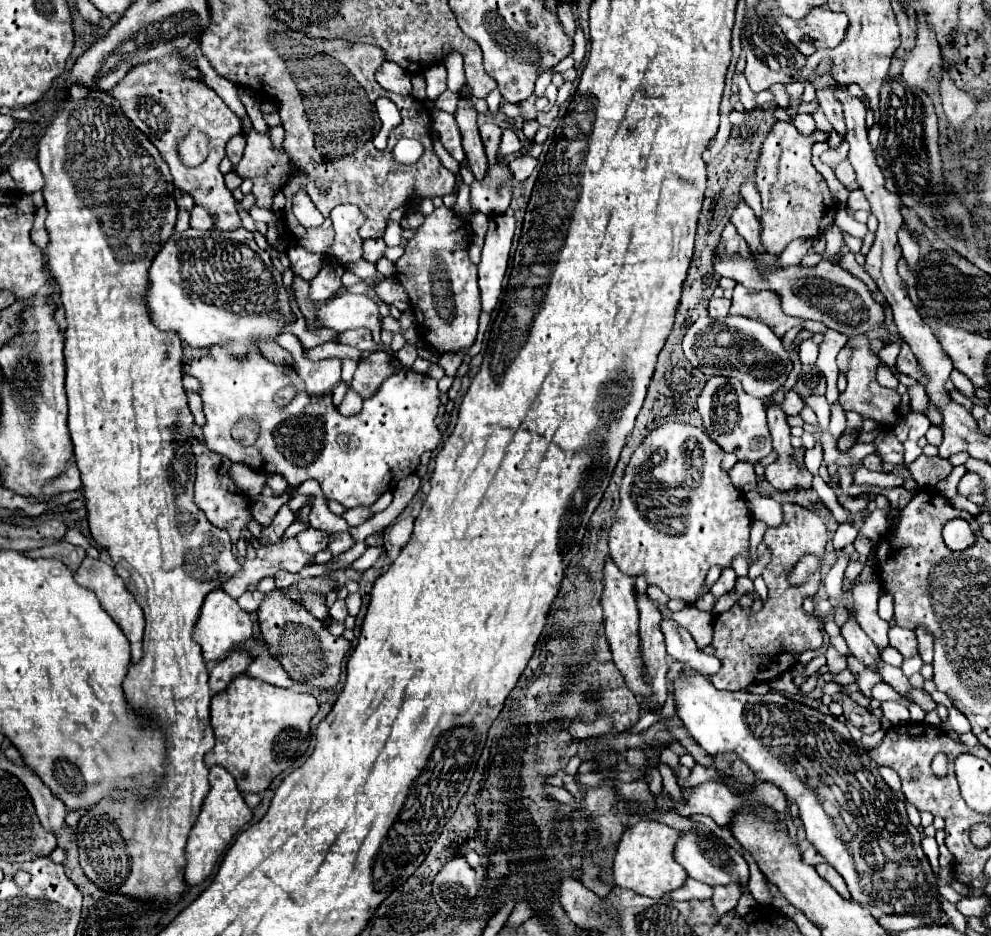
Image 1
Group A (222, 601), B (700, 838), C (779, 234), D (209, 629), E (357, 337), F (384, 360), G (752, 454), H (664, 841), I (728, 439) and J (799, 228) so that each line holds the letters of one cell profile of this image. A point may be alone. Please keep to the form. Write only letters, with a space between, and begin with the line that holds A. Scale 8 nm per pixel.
A D
B
C J
E
F
G I
H

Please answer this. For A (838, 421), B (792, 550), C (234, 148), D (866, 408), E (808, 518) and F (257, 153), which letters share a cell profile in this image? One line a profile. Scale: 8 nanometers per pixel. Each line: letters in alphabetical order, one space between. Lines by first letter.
A
B E
C
D
F

